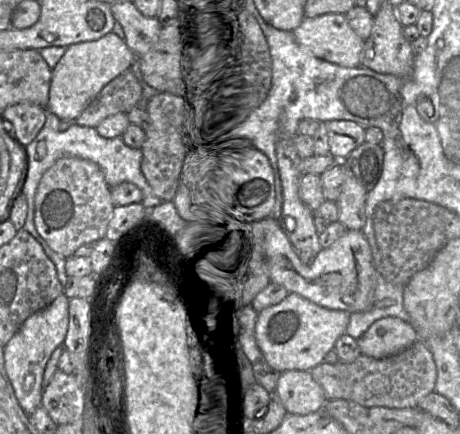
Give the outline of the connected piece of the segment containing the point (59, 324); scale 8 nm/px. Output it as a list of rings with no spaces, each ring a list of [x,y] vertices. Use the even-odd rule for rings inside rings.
[[[59,295],[48,306],[31,314],[4,346],[5,370],[16,399],[27,415],[41,406],[44,369],[53,351],[63,345],[69,323],[68,305],[69,298]]]

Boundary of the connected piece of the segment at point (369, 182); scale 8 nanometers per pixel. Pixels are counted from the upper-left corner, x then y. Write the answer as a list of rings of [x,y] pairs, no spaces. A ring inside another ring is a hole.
[[[362,143],[345,159],[345,164],[357,181],[368,192],[378,182],[384,161],[384,151],[381,144]]]

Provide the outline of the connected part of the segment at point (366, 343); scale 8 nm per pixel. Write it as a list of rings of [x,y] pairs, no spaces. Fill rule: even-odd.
[[[397,317],[375,321],[357,339],[361,354],[376,359],[395,355],[417,341],[417,333],[409,322]]]

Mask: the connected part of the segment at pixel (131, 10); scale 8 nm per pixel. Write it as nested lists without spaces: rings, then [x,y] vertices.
[[[132,1],[111,4],[114,19],[125,33],[125,43],[134,52],[136,59],[145,54],[153,45],[159,23],[154,17],[144,16]]]

